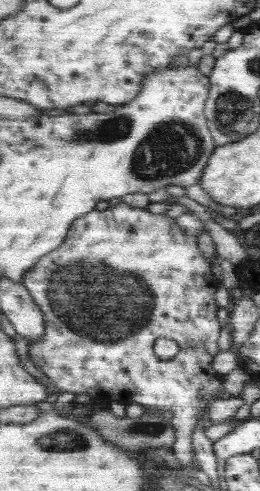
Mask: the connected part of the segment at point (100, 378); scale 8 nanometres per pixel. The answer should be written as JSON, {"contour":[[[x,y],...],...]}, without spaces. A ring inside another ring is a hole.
{"contour":[[[123,202],[102,211],[95,209],[88,212],[87,215],[80,216],[80,219],[75,220],[74,225],[68,232],[68,244],[60,244],[60,248],[56,248],[56,252],[52,256],[44,256],[44,260],[40,260],[40,264],[36,264],[36,268],[32,268],[32,272],[28,272],[28,280],[22,282],[31,297],[39,304],[39,308],[46,318],[44,336],[38,342],[33,342],[29,346],[30,359],[52,380],[52,384],[57,388],[58,392],[73,393],[74,395],[90,394],[92,398],[107,400],[109,403],[122,402],[126,406],[132,404],[132,402],[138,402],[145,408],[150,407],[154,411],[170,411],[172,427],[176,430],[176,440],[172,444],[172,450],[182,466],[192,467],[193,465],[190,464],[192,456],[194,456],[192,454],[192,438],[188,438],[188,436],[192,434],[196,422],[206,417],[209,403],[223,389],[222,380],[218,380],[218,374],[212,368],[212,360],[220,352],[220,348],[216,344],[218,334],[220,334],[218,332],[220,322],[218,322],[218,316],[216,316],[218,314],[218,304],[214,302],[214,294],[216,294],[216,288],[218,288],[220,282],[212,282],[212,278],[214,278],[212,264],[198,250],[196,238],[186,235],[175,219],[168,217],[165,213],[152,213],[146,209],[132,207]],[[160,337],[170,337],[170,339],[177,342],[179,352],[174,358],[159,360],[153,354],[154,341]]]}

